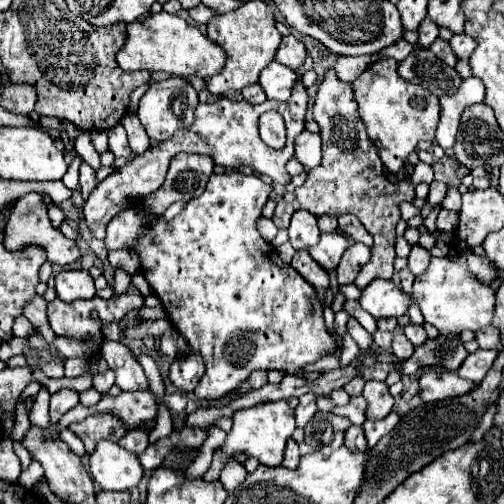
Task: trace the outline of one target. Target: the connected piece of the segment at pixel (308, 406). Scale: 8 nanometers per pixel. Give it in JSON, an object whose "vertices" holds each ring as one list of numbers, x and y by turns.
{"vertices":[[306,393,300,397,300,405,296,407,296,425,298,427,304,427,316,413,316,397,318,395,314,395,314,393]]}

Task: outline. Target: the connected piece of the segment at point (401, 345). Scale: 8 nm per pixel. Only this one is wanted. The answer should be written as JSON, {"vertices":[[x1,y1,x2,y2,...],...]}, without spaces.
{"vertices":[[394,331,394,337,392,337,392,351,398,359,408,359,414,351,414,345,408,341,408,337,402,333,402,331]]}

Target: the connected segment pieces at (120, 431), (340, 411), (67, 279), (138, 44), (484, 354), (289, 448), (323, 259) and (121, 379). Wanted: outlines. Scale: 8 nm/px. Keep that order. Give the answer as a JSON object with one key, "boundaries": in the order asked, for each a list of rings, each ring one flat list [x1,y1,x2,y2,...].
{"boundaries":[[[106,413,90,415,84,419,84,423,72,423,70,431,74,431,82,439,88,453,92,453,96,443,102,439,110,439,118,443,122,435,126,435,126,429,122,427,122,423]],[[352,397,346,407,334,407,334,413,336,415,350,419,354,425,362,425,366,421,364,419,364,411,366,411,364,397]],[[87,270,62,271,55,276,55,289,62,301,92,299,96,295,94,279]],[[166,11,152,13,146,21,128,25,128,39,116,55,118,65,124,71,160,71,176,77,200,77,208,79,224,69,226,53,222,47,212,43,198,27,184,21,180,15]],[[478,349,476,353,472,353,472,355,466,357,466,361,458,369,458,375,462,379,480,383,486,377,486,373,490,371,490,367,492,367,492,363,494,363,496,357,498,357,498,349,488,349,488,351]],[[290,439,290,441,288,441,288,445,286,445,286,455,284,455,282,465,284,465,286,469,296,469,296,467,298,467,298,463,300,463,300,449,298,449,296,441,294,441,294,439]],[[324,233,320,243,310,249,310,255,314,257,316,263,320,263,330,273,330,271,334,271,338,267,340,257,342,257,346,247,348,247,348,239,346,237]],[[106,339,102,345,102,357,116,373,116,385,124,391,146,391,150,387,142,365,128,351,126,345]]]}

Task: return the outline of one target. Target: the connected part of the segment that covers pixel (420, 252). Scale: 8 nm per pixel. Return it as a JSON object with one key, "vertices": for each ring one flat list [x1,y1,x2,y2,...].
{"vertices":[[414,245,408,257,408,269,418,277,428,269,428,263,430,263,430,251,422,249,420,245]]}

